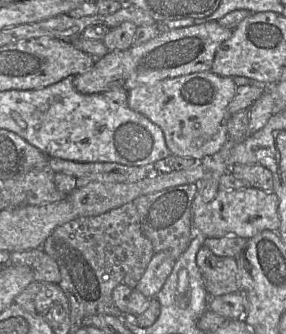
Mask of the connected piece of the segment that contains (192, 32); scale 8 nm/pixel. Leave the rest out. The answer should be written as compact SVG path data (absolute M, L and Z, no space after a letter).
M217 21L178 29L165 29L156 38L127 50L109 52L95 61L94 66L85 73L74 76L73 86L82 94L97 94L111 89L130 91L142 85L152 85L164 79L176 78L197 72L211 71L218 47L233 34L232 29L222 27Z

